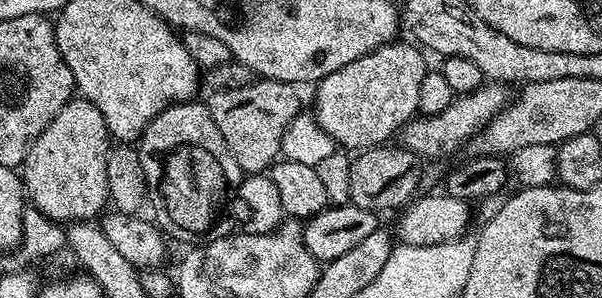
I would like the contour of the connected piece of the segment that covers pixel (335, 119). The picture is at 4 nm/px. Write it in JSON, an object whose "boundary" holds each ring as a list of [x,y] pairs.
{"boundary":[[[401,42],[385,43],[379,49],[359,57],[359,61],[351,61],[351,65],[343,65],[343,69],[335,69],[335,73],[323,77],[315,84],[317,100],[314,101],[312,110],[315,112],[319,126],[333,138],[338,148],[360,153],[366,147],[388,144],[392,140],[389,138],[392,135],[394,138],[401,128],[418,114],[419,85],[423,85],[423,77],[427,70],[424,59],[426,56],[420,46],[412,42],[409,42],[410,44]]]}

